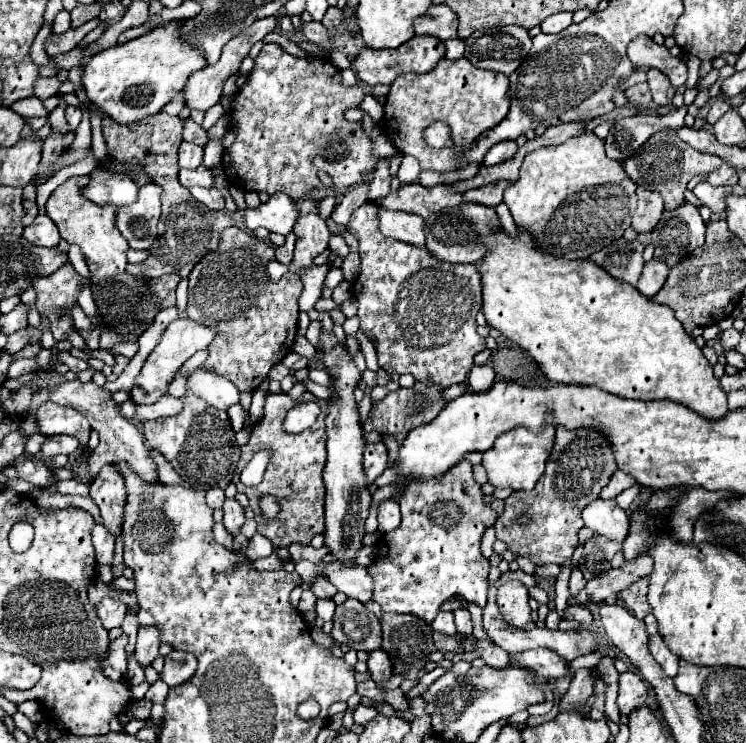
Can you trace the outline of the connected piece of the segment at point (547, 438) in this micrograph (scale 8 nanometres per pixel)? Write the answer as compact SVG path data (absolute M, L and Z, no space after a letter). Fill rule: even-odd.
M547 425L541 433L523 431L523 427L517 427L515 431L501 435L495 441L495 445L489 451L483 453L481 465L487 471L489 483L497 489L511 487L513 491L519 491L519 489L531 491L545 471L545 461L551 455L551 449L553 449L553 439L555 439L555 429L551 425Z

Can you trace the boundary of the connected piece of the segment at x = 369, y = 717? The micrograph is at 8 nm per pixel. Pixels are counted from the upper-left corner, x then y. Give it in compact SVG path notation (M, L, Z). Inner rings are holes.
M359 705L353 715L354 722L365 726L367 723L372 721L377 715L377 710L373 707L367 707Z

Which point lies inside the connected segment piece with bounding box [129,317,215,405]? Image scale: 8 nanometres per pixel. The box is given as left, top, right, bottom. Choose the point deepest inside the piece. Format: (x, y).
(182, 338)

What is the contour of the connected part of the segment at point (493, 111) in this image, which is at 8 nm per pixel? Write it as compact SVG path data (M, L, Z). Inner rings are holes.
M465 57L455 61L441 59L435 69L425 75L405 73L393 81L391 93L385 101L383 121L387 135L391 135L391 141L401 155L417 157L421 169L451 171L455 169L455 163L461 161L461 153L457 149L471 145L481 133L499 125L509 113L509 101L511 97L507 75L477 69ZM435 121L449 125L453 147L433 149L425 143L423 131Z

